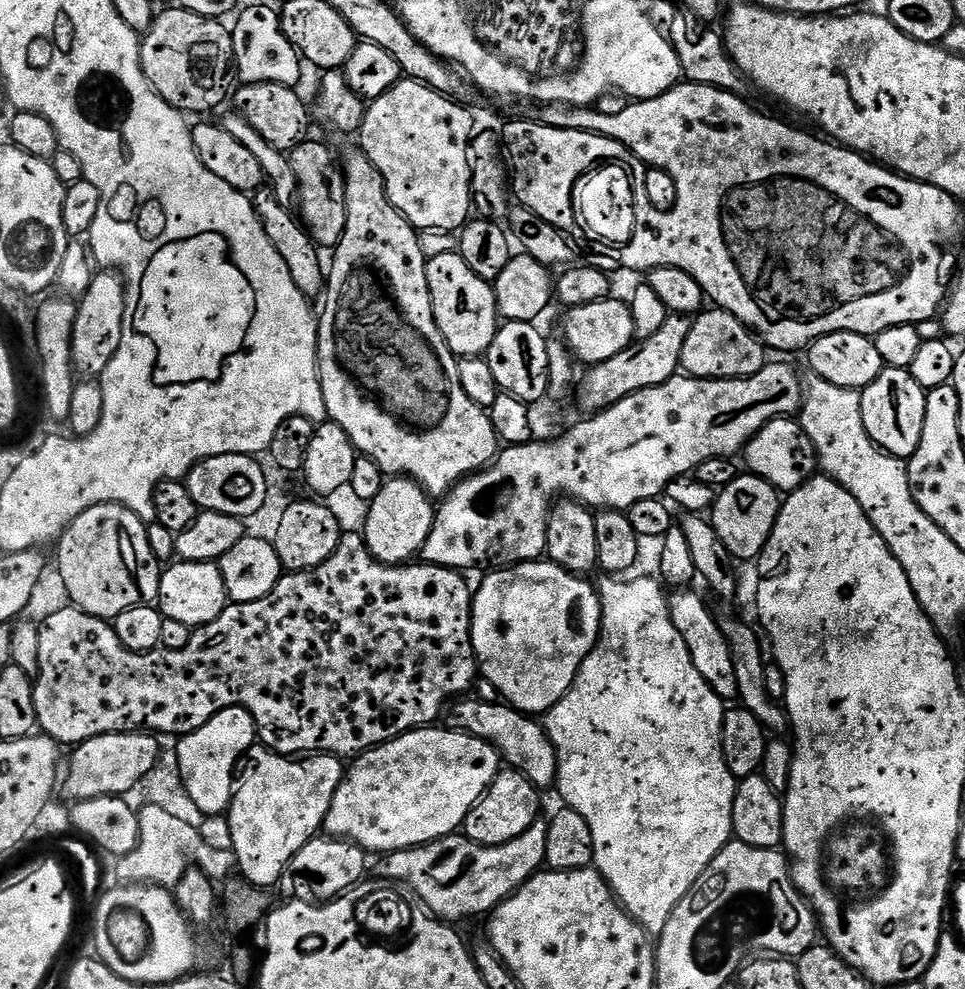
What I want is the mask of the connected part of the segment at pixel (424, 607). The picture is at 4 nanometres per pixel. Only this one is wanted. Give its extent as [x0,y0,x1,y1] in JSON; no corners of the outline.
[32,531,478,758]

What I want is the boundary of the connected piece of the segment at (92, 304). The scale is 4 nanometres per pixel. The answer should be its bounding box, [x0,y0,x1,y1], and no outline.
[72,270,126,378]

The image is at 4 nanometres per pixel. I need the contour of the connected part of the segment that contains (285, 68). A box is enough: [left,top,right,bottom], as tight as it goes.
[230,4,302,88]

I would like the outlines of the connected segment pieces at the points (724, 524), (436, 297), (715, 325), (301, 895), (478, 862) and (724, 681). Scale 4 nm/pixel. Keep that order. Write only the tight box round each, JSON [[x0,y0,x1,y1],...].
[[710,474,781,561],[426,251,498,358],[680,307,766,380],[279,838,369,902],[380,818,548,922],[668,590,738,701]]

